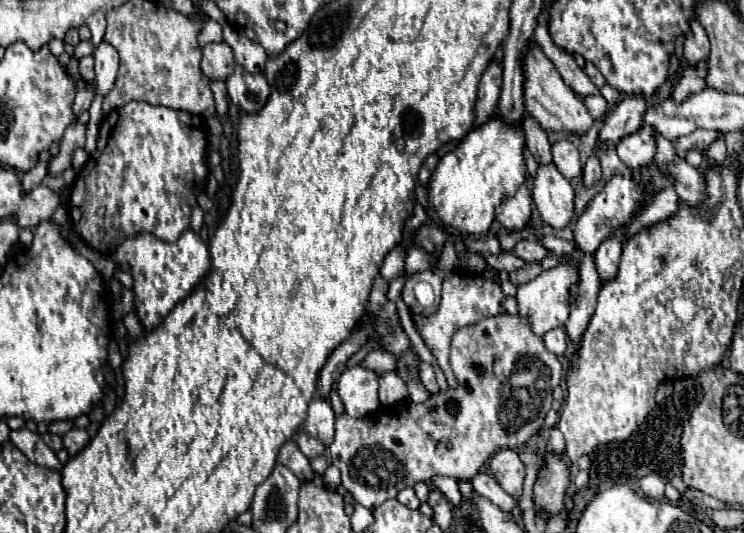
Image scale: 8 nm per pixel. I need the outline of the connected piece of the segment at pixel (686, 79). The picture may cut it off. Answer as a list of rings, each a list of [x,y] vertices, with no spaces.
[[[698,63],[698,65],[694,65],[694,67],[684,69],[682,75],[680,75],[680,79],[674,83],[672,99],[676,99],[676,101],[684,101],[688,95],[692,95],[692,93],[700,93],[700,91],[706,87],[706,83],[704,83],[706,69],[708,69],[706,63]]]

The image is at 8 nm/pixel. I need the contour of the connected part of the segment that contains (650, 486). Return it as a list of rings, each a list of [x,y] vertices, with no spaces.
[[[648,475],[640,479],[640,491],[644,497],[652,501],[662,501],[664,499],[664,481],[658,475]]]

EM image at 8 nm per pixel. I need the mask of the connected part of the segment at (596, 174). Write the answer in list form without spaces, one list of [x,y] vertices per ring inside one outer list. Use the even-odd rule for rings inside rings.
[[[592,155],[592,157],[588,157],[588,161],[586,161],[586,165],[584,165],[584,171],[582,171],[582,183],[584,183],[586,187],[592,187],[596,181],[600,181],[600,177],[602,177],[600,161],[598,161],[596,155]]]

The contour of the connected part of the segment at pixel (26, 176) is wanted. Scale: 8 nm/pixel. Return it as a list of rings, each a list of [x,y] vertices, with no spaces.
[[[40,161],[40,163],[36,165],[36,169],[32,169],[32,171],[20,175],[22,191],[24,191],[24,193],[32,191],[32,189],[34,189],[34,187],[44,179],[44,177],[46,177],[46,161]]]

